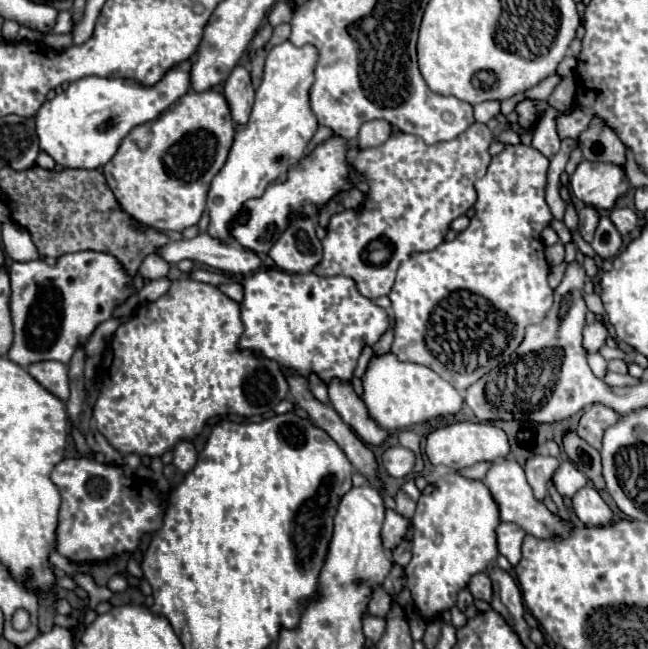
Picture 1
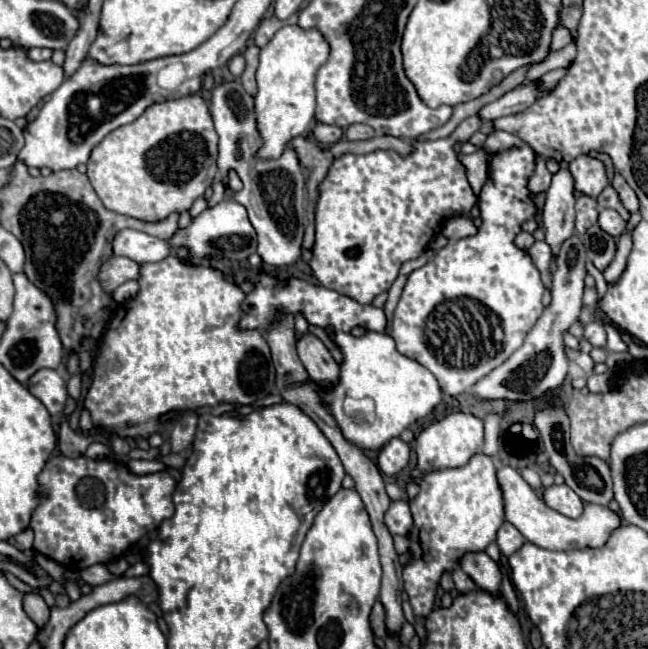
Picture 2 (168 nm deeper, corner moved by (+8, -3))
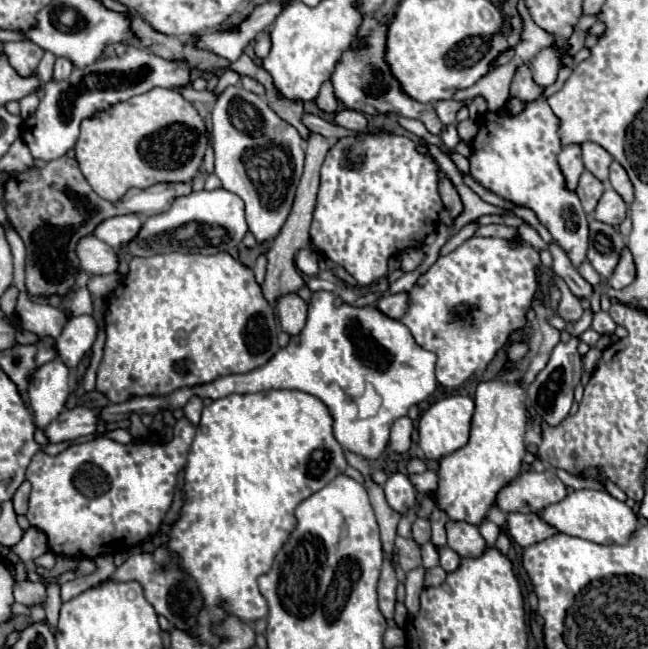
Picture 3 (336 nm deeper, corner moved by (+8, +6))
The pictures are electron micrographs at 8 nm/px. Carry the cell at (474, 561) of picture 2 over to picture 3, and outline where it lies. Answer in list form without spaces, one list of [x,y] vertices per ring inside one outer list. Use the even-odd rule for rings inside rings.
[[[447,521],[447,545],[461,557],[477,557],[487,547],[479,529],[465,521]]]

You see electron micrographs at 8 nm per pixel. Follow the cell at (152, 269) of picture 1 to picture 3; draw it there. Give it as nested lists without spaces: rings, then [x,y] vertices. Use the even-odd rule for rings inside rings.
[[[87,235],[81,237],[77,243],[77,257],[81,263],[81,269],[91,273],[91,275],[107,275],[107,273],[117,273],[119,259],[117,251],[103,241],[97,241],[97,237]]]

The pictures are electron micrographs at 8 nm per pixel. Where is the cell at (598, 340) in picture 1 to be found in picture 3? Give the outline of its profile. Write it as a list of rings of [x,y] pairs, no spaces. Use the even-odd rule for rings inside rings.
[[[599,311],[599,313],[595,313],[593,315],[593,325],[591,325],[599,335],[613,335],[613,331],[615,331],[615,321],[611,319],[611,315],[609,313],[605,313],[605,311]]]

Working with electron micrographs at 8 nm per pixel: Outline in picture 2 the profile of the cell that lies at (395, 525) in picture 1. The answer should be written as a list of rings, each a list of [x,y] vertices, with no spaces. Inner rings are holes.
[[[391,502],[387,514],[385,514],[385,526],[393,536],[407,536],[407,530],[411,528],[411,512],[407,502]]]

